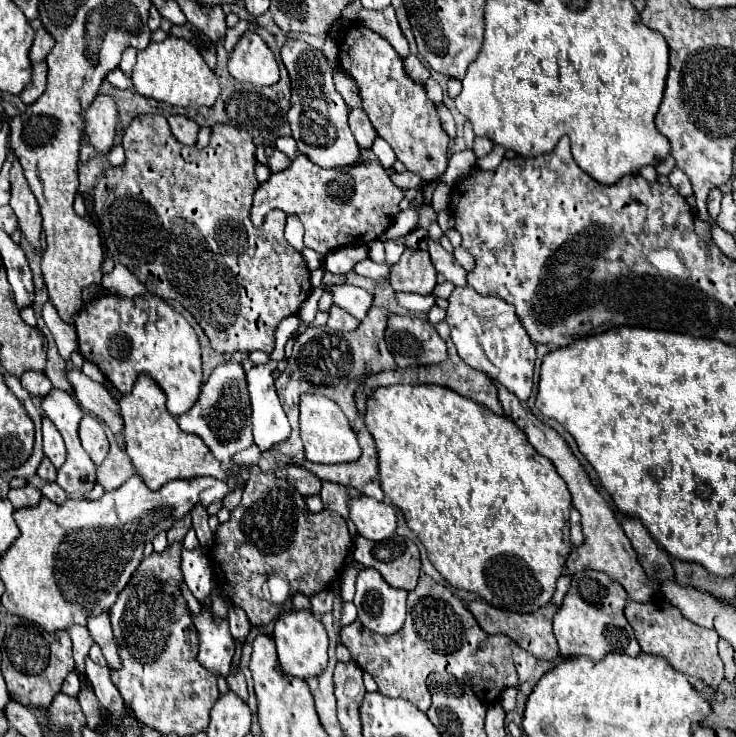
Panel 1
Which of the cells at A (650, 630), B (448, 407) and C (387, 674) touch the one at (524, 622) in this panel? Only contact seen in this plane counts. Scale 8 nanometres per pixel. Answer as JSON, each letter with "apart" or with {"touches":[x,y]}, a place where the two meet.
{"A":"apart","B":{"touches":[512,611]},"C":{"touches":[483,629]}}

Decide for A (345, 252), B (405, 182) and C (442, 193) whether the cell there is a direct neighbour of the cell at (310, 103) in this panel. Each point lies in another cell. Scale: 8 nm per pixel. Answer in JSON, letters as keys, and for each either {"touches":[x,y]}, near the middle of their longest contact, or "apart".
{"A":"apart","B":"apart","C":"apart"}

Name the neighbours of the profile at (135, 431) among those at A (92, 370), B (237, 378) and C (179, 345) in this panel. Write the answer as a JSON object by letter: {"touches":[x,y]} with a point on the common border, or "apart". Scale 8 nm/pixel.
{"A":"apart","B":{"touches":[202,441]},"C":{"touches":[158,387]}}

